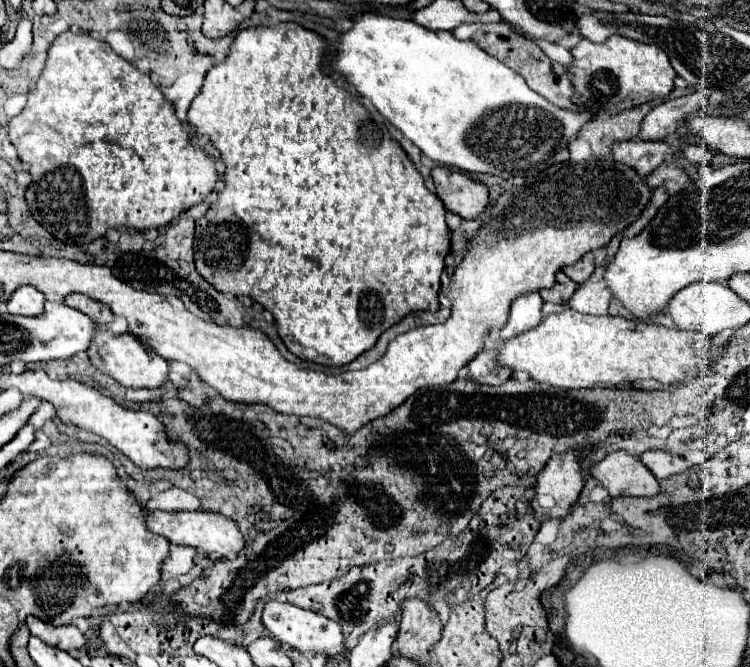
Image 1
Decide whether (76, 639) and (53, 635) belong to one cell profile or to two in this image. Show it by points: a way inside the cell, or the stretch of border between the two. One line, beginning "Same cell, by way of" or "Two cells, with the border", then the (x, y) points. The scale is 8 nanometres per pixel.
Same cell, by way of (76, 636)

